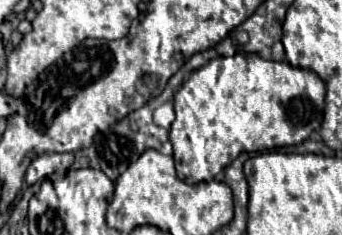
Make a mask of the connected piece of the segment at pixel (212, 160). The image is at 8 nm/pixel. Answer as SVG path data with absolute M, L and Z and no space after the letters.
M236 53L234 57L218 57L196 69L188 81L174 95L176 119L170 127L170 141L174 145L174 161L178 177L184 183L212 181L232 163L242 151L260 153L298 145L322 125L326 87L324 81L308 69L292 67L288 61L266 61L256 53Z

